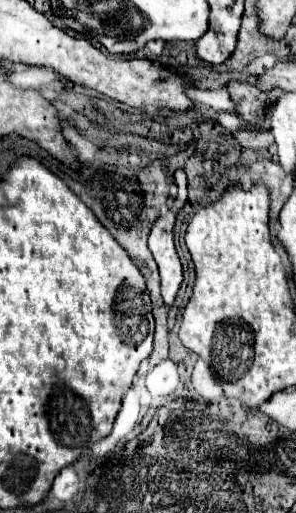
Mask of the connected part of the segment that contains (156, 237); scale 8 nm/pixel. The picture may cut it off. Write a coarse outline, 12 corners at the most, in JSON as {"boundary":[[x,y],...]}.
{"boundary":[[174,173],[178,185],[172,209],[154,223],[148,249],[160,269],[166,305],[174,303],[182,265],[172,229],[188,199],[186,173]]}

